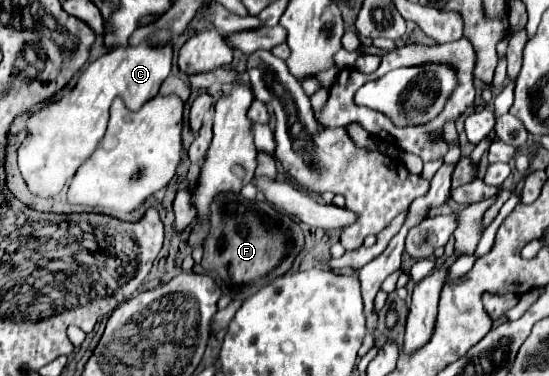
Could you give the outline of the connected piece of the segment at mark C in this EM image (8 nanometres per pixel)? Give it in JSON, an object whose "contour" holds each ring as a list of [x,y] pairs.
{"contour":[[[171,45],[117,47],[89,63],[79,75],[75,87],[63,89],[59,99],[39,103],[39,107],[27,117],[29,133],[19,147],[19,171],[29,191],[43,199],[55,197],[103,139],[113,99],[121,97],[129,109],[139,109],[145,101],[153,99],[171,73],[171,57]]]}

